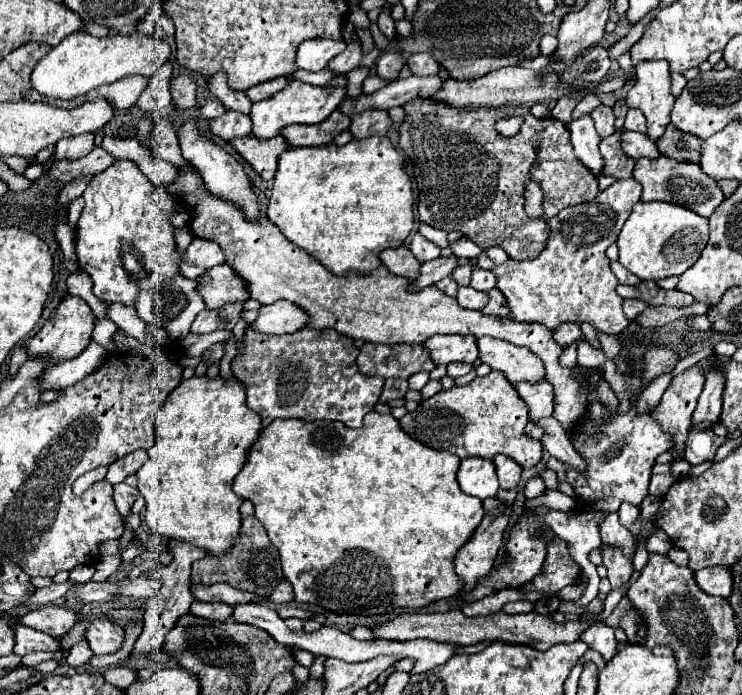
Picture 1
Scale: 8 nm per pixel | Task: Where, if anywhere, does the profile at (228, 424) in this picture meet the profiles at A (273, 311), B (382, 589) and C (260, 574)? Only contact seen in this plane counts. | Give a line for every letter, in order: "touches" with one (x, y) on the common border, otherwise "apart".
A: apart
B: touches (243, 466)
C: touches (231, 547)

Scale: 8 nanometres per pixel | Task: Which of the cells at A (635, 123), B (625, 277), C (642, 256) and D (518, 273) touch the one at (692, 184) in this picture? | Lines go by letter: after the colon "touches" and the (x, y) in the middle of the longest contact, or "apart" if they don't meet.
A: apart
B: apart
C: touches (676, 204)
D: touches (639, 184)

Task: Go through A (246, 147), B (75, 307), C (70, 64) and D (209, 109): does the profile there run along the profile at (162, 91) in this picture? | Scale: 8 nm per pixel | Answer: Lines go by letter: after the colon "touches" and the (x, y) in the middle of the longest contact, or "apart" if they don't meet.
A: apart
B: apart
C: touches (160, 66)
D: apart

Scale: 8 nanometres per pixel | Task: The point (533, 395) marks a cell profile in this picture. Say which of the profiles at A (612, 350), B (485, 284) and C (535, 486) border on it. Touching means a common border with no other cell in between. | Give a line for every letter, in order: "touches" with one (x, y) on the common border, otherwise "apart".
A: apart
B: apart
C: apart

